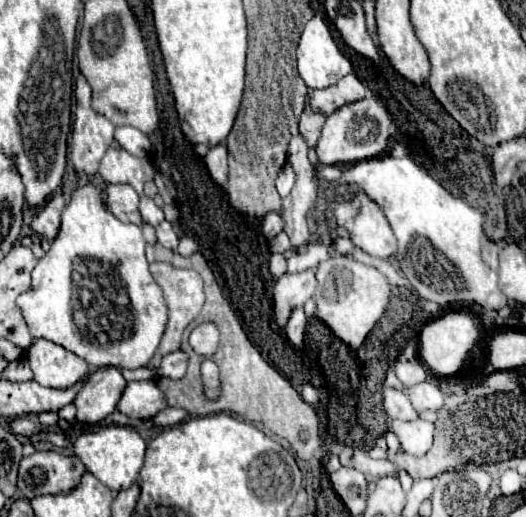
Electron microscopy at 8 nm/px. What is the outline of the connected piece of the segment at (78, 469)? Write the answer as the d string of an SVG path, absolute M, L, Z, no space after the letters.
M37 450L19 464L19 478L23 480L23 488L19 490L29 500L45 494L67 494L79 486L85 472L87 468L77 456Z

